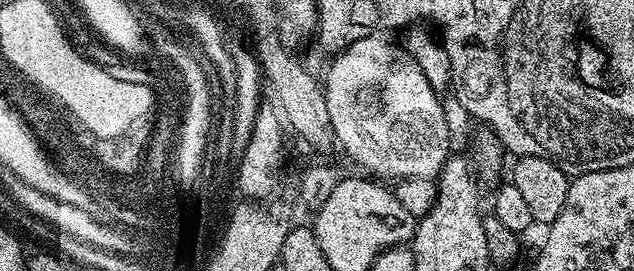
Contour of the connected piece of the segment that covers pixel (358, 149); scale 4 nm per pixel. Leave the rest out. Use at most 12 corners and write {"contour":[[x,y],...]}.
{"contour":[[386,36],[324,77],[337,145],[371,175],[437,179],[443,99]]}

